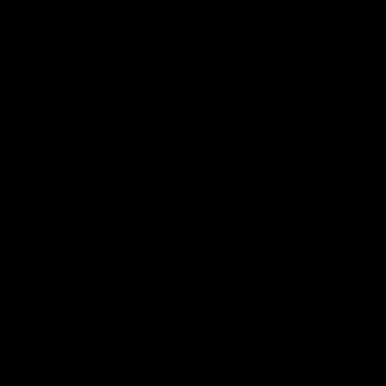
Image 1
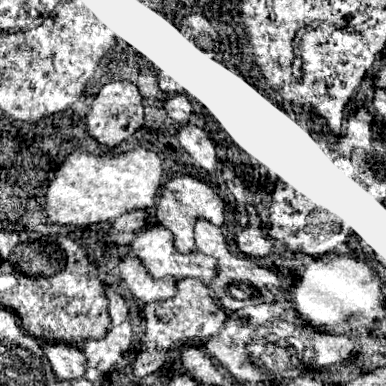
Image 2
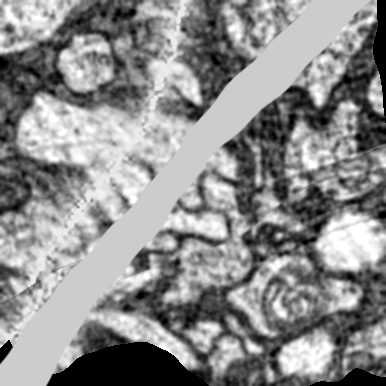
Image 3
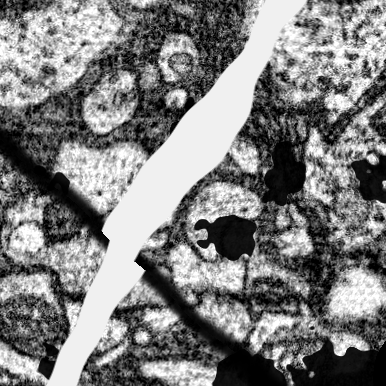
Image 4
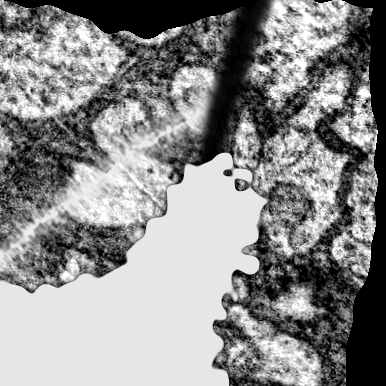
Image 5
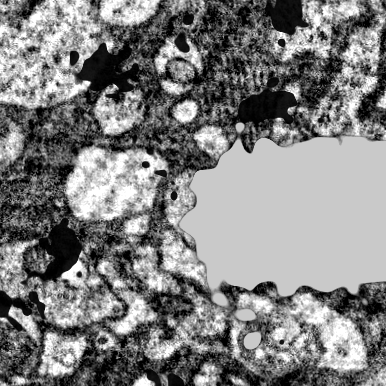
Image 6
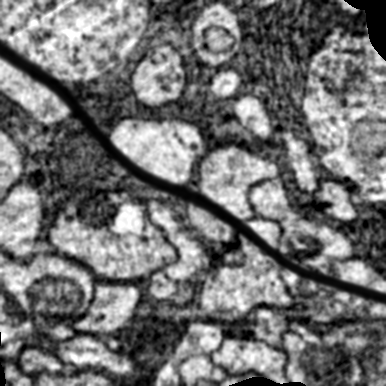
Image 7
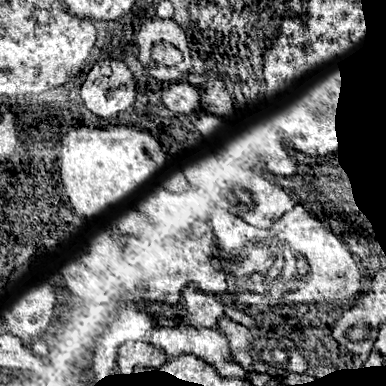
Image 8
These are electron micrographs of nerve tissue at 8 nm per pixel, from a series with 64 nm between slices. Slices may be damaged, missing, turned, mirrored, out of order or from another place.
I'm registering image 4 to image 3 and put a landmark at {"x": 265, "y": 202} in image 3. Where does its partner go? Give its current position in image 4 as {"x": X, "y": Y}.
{"x": 284, "y": 239}

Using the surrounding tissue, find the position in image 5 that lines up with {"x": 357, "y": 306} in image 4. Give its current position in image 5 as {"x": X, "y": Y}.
{"x": 294, "y": 315}

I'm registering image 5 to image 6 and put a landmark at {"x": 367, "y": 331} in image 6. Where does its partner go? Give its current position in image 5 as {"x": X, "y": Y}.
{"x": 331, "y": 354}

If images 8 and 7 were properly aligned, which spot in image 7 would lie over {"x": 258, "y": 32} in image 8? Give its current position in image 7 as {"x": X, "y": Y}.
{"x": 306, "y": 18}

